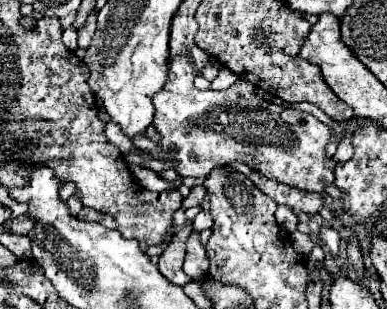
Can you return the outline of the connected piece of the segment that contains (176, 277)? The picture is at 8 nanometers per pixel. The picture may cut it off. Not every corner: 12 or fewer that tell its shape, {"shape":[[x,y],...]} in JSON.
{"shape":[[166,248],[158,270],[174,284],[184,286],[190,276],[182,262],[186,252]]}

